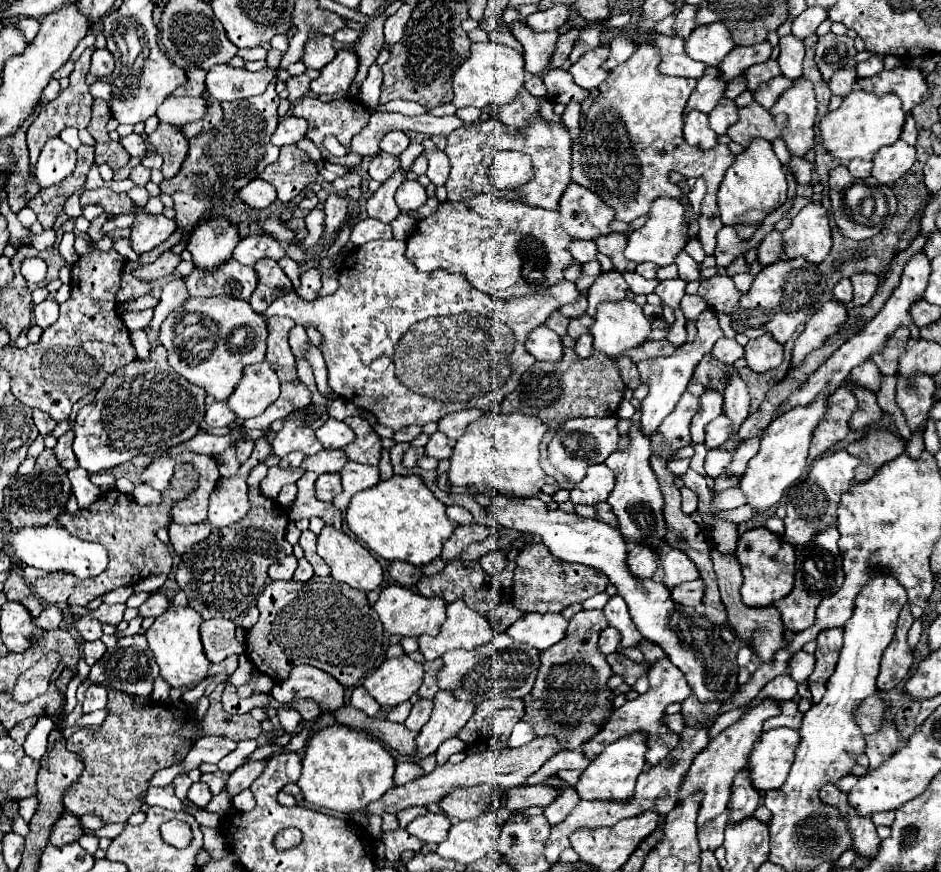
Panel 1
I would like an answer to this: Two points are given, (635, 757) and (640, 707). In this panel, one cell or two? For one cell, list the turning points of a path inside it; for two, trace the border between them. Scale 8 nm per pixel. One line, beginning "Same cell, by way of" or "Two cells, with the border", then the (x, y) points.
Two cells, with the border (596, 758), (603, 753), (603, 750), (606, 750), (607, 746), (619, 741), (619, 738), (642, 733), (647, 745), (646, 761)

